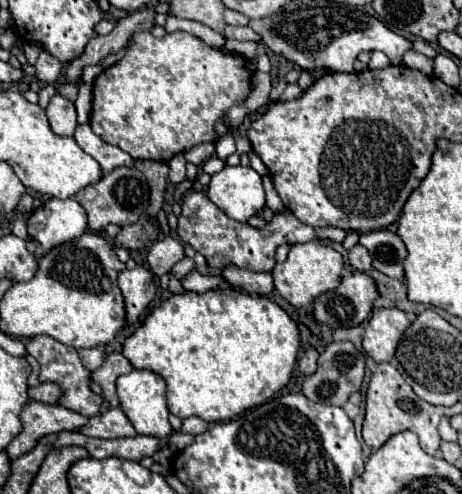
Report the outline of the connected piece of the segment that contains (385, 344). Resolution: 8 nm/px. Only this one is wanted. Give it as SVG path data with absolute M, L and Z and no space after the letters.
M379 308L371 314L365 334L363 348L379 364L391 362L397 350L397 344L409 326L409 318L403 310L397 308Z

